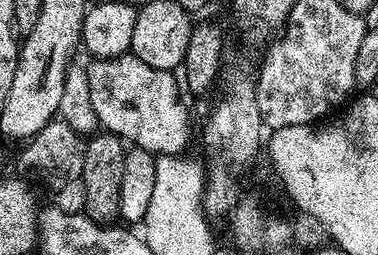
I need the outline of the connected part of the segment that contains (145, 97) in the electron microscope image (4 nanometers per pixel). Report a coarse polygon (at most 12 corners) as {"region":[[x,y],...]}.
{"region":[[130,52],[88,66],[100,126],[183,155],[188,110],[170,70]]}

